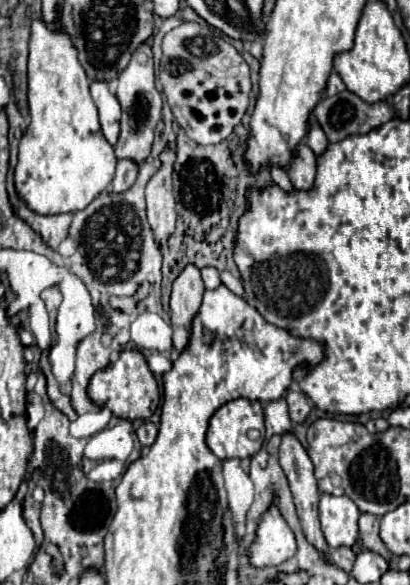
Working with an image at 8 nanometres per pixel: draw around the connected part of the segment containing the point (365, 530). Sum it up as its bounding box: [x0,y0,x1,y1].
[359,513,391,561]

